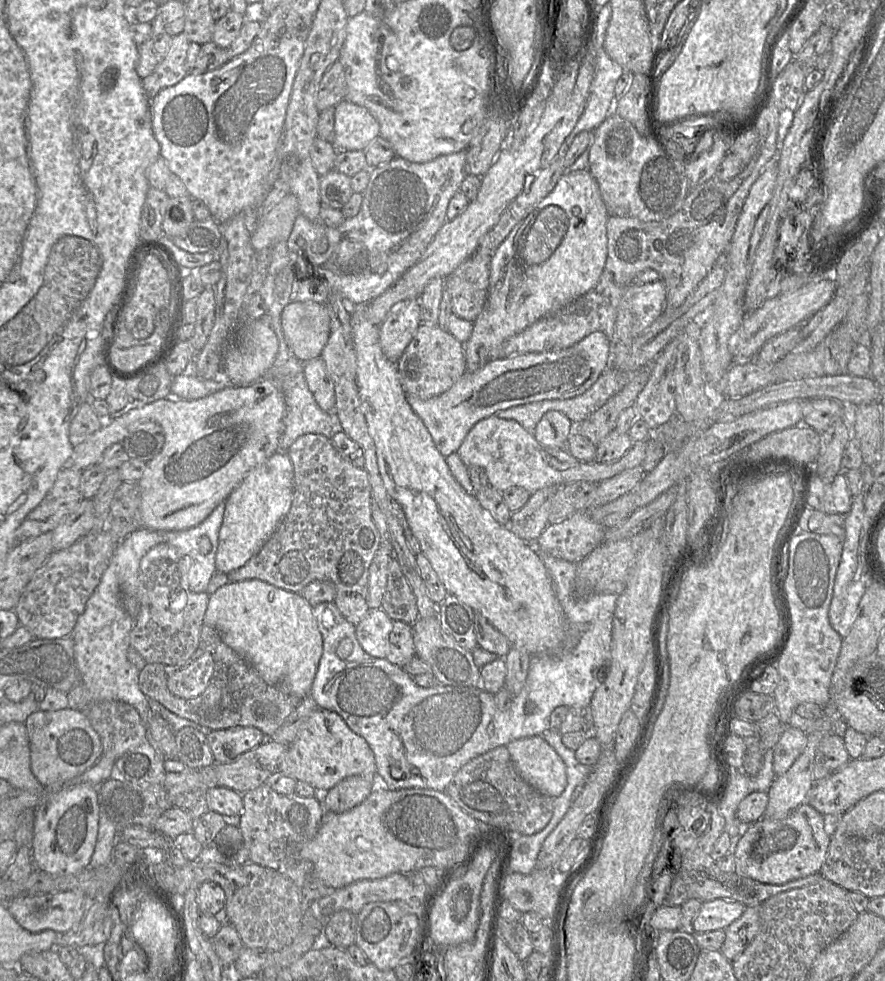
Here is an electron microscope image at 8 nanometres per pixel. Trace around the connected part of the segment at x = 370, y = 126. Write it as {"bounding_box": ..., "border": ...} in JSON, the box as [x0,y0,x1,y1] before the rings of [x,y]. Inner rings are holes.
{"bounding_box":[334,99,380,151],"border":[[[344,99],[335,106],[334,132],[337,150],[365,151],[380,135],[380,125],[368,109]]]}

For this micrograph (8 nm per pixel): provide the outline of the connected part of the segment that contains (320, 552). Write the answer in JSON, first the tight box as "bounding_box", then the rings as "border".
{"bounding_box":[229,433,381,626],"border":[[[315,433],[300,436],[286,450],[294,469],[291,508],[276,532],[244,566],[229,576],[232,582],[258,579],[293,593],[315,581],[330,581],[336,587],[335,605],[344,618],[357,626],[368,614],[369,568],[380,548],[381,537],[372,519],[371,485],[366,470],[344,459],[329,438]]]}

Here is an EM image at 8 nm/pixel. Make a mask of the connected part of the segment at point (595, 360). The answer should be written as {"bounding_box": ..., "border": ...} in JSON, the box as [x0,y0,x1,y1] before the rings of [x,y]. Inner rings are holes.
{"bounding_box":[407,331,611,458],"border":[[[595,331],[571,347],[544,352],[516,354],[488,362],[476,372],[465,372],[446,392],[421,399],[407,394],[407,401],[422,420],[438,451],[446,458],[457,452],[470,429],[499,410],[542,400],[564,400],[586,392],[609,367],[611,344],[604,332]]]}

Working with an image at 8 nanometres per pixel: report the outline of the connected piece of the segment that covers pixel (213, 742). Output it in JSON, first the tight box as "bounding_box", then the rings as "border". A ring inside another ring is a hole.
{"bounding_box":[207,727,266,764],"border":[[[232,727],[212,730],[207,741],[216,763],[227,764],[240,755],[254,749],[266,740],[266,736],[255,727]]]}

